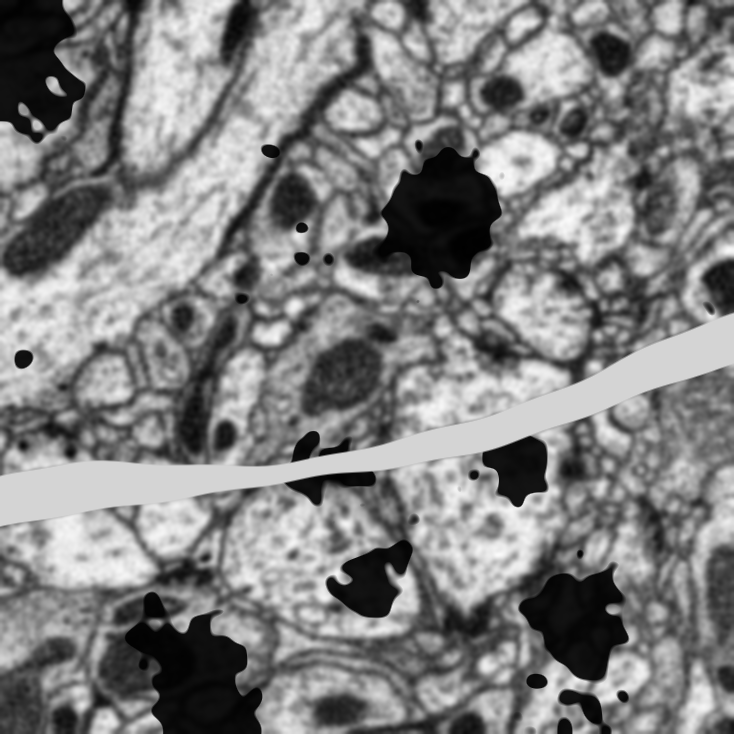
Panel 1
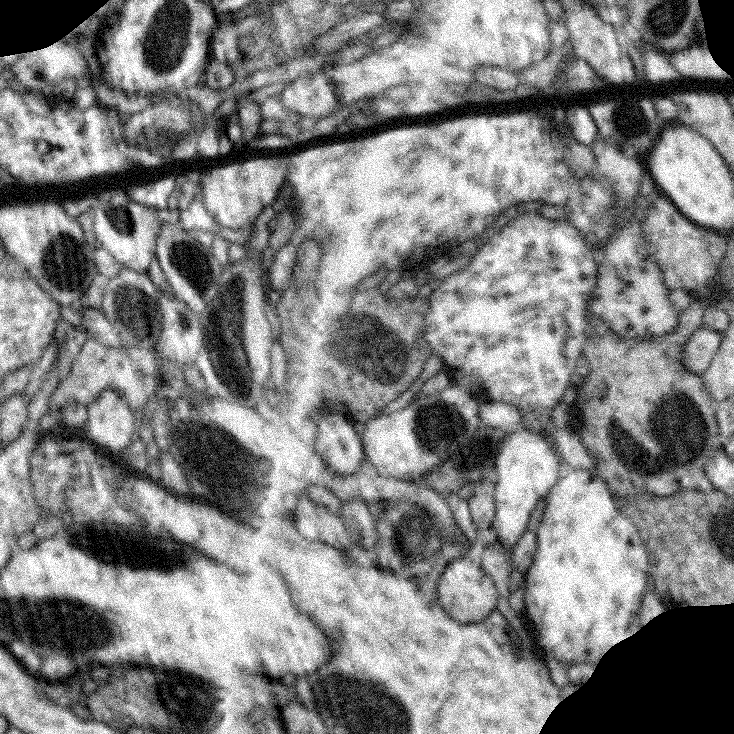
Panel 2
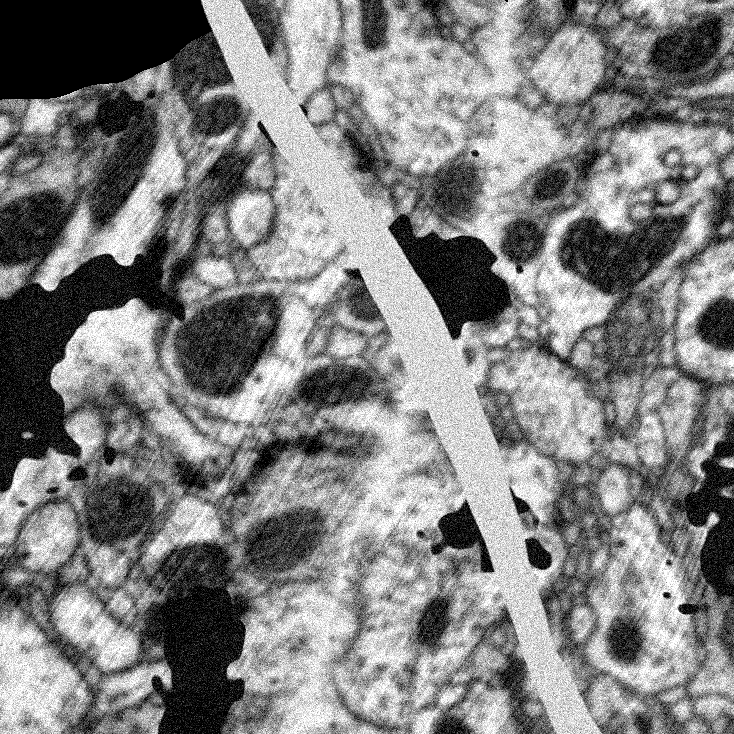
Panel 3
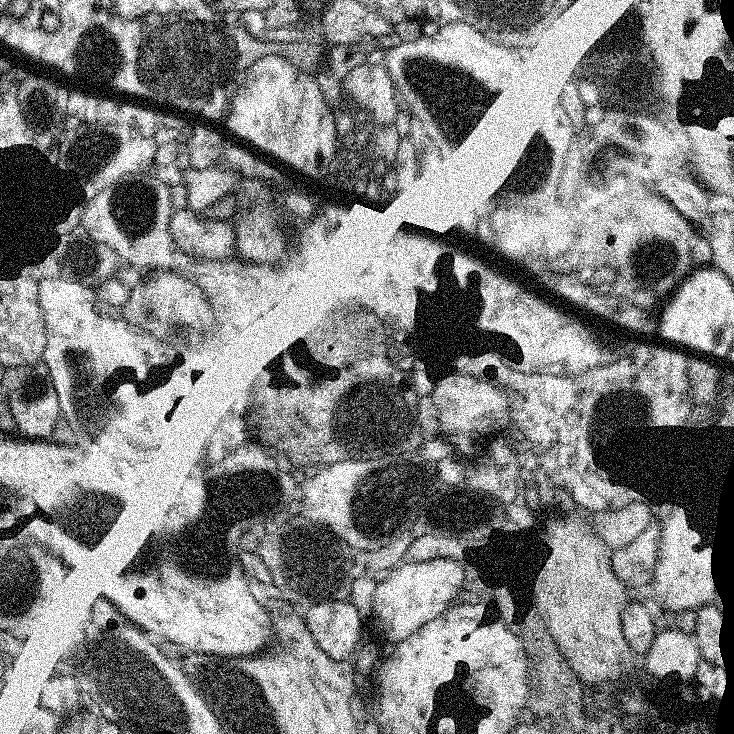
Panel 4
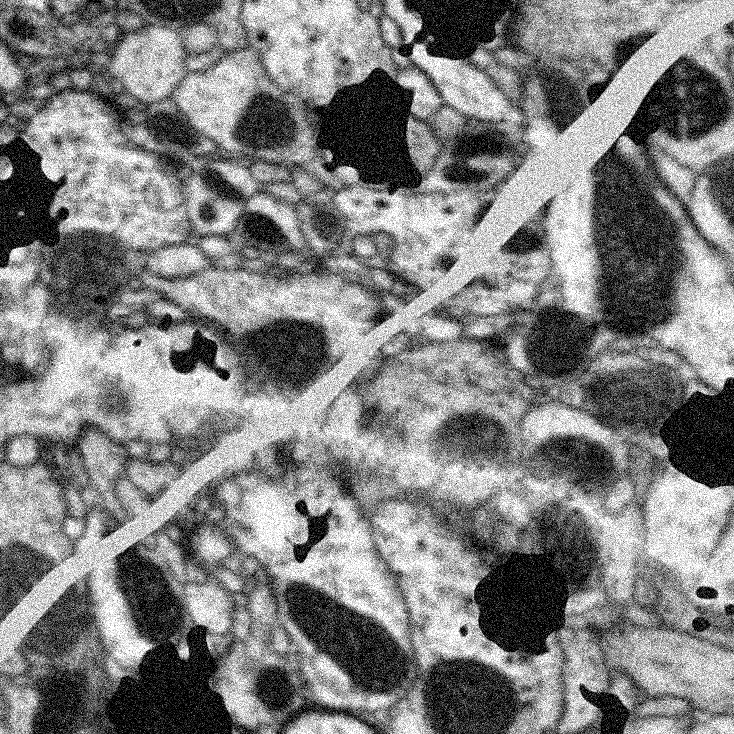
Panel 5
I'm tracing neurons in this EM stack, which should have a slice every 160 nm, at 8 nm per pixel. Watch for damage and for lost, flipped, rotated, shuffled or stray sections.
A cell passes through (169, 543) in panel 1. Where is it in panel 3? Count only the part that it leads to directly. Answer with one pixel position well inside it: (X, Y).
(77, 615)

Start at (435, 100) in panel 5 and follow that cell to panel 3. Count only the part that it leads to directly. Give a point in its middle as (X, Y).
(250, 214)

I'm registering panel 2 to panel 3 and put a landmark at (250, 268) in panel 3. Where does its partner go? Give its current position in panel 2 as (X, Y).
(150, 441)

